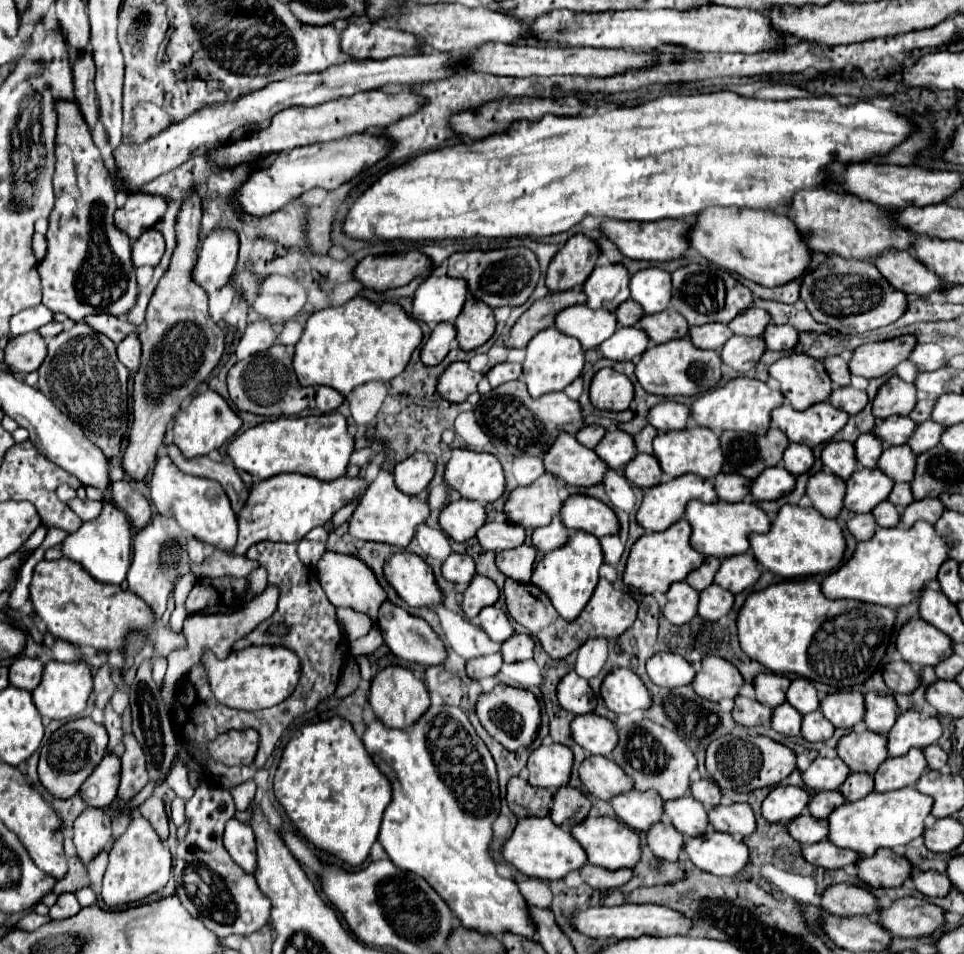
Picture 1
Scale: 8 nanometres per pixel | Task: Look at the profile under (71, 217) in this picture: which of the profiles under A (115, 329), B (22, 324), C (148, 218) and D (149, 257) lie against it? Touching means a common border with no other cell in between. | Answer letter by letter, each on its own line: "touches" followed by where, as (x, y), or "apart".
A: touches (102, 313)
B: touches (46, 306)
C: touches (119, 227)
D: touches (130, 256)

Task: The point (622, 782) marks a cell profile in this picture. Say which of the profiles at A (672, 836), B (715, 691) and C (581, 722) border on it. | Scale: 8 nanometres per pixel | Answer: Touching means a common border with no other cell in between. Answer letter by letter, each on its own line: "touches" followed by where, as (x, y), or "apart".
A: apart
B: apart
C: touches (599, 754)

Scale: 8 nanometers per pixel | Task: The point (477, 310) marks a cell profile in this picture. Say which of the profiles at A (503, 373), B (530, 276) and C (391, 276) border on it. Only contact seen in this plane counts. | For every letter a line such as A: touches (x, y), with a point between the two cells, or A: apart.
A: apart
B: touches (481, 300)
C: apart

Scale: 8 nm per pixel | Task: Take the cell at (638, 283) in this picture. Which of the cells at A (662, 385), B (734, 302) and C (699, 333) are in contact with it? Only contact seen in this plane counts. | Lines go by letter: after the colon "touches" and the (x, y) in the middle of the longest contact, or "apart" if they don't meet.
A: apart
B: touches (670, 289)
C: apart

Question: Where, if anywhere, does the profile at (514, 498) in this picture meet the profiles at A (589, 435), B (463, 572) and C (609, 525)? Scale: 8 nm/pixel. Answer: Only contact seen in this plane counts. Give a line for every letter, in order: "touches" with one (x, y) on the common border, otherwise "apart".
A: apart
B: apart
C: touches (560, 506)

